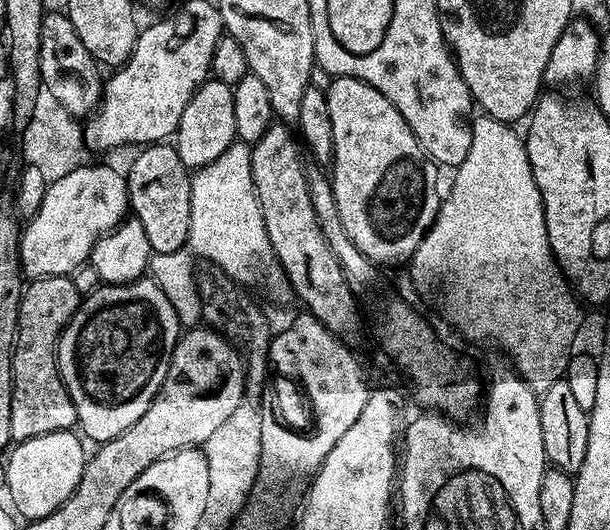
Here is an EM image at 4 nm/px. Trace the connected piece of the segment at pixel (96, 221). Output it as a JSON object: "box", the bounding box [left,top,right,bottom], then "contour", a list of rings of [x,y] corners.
{"box":[19,163,128,281],"contour":[[[84,163],[63,178],[48,183],[40,209],[22,225],[19,233],[19,263],[28,281],[46,276],[71,276],[91,259],[94,244],[108,232],[122,224],[128,215],[127,178],[122,171],[103,164]]]}

